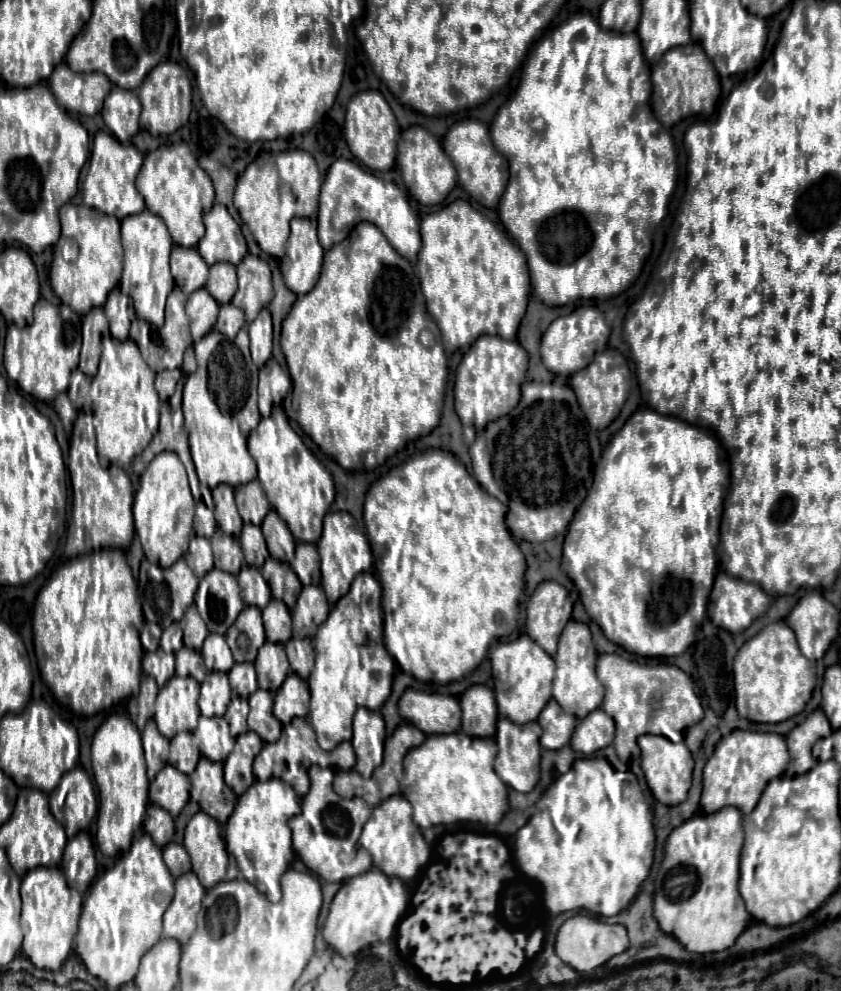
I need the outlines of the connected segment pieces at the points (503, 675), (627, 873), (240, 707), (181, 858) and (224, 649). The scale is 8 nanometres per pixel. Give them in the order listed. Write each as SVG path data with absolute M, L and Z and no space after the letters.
M522 633L516 641L494 643L490 647L490 661L498 713L518 725L536 721L540 711L552 697L554 659L542 647L538 647L526 633Z
M584 757L584 759L578 759L574 761L572 769L564 775L560 775L546 791L544 795L540 797L540 801L534 805L534 813L532 817L528 819L528 823L516 833L516 843L514 843L514 859L516 863L520 865L520 869L542 883L544 887L544 903L548 907L550 913L564 913L564 911L574 911L574 909L588 909L590 913L596 913L596 915L602 915L602 917L614 917L618 915L622 909L626 909L632 899L636 897L642 881L648 877L650 873L650 867L653 863L654 853L654 827L652 827L652 811L644 799L644 793L640 789L640 783L636 779L636 775L632 771L627 771L630 768L631 761L622 761L622 765L614 767L610 765L604 757Z
M232 697L230 705L224 713L224 719L230 723L232 735L240 735L242 731L248 729L246 717L248 717L248 699L246 697Z
M168 843L164 849L164 863L168 867L168 871L172 873L172 877L178 877L178 875L184 875L186 871L190 871L190 857L186 855L186 849L184 845L178 845L178 843Z
M210 633L204 641L202 655L204 655L206 667L210 671L230 671L230 667L234 665L234 659L230 655L230 647L222 635Z

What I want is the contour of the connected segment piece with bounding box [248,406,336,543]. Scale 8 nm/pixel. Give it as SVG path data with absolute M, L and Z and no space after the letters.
M275 406L270 417L262 419L260 425L250 433L248 451L258 465L258 479L272 509L278 511L298 541L316 543L322 535L322 519L334 503L334 481L328 469L290 427L282 406Z

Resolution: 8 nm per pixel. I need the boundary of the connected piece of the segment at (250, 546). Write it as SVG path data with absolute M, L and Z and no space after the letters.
M244 525L242 533L240 533L240 547L244 551L246 563L254 565L254 567L262 567L264 561L268 559L268 549L264 543L264 535L262 529L256 525Z

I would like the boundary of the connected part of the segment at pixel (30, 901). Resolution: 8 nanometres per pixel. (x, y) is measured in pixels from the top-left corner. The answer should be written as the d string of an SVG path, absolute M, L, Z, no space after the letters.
M36 867L34 871L28 871L22 879L20 895L24 933L21 953L38 969L58 971L72 952L83 904L82 896L66 883L66 877L58 867Z

